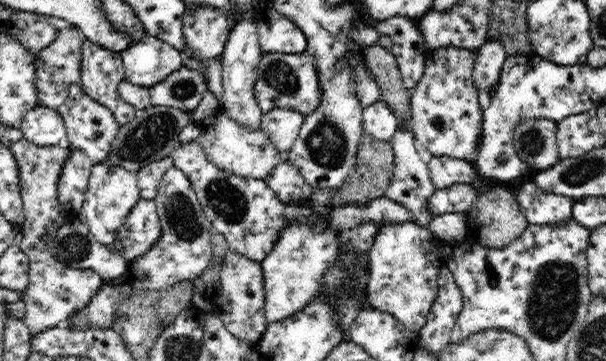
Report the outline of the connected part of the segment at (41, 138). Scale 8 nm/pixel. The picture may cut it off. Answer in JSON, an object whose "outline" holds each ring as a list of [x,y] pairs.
{"outline":[[[38,105],[29,110],[19,128],[24,138],[37,146],[55,146],[69,144],[63,117],[52,108]]]}

